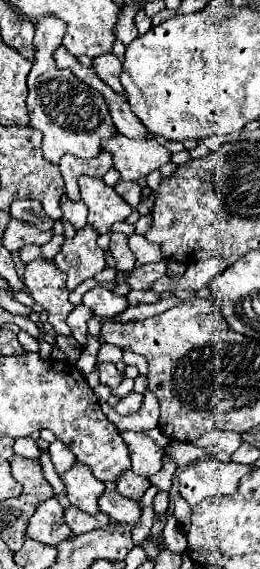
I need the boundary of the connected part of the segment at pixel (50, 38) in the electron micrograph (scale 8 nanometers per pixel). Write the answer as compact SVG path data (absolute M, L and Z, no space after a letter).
M42 17L36 25L36 37L34 37L34 65L28 75L28 115L30 115L30 127L42 131L42 151L44 159L48 163L58 163L62 155L70 153L80 159L92 159L96 157L102 147L102 139L110 139L118 135L116 125L112 123L106 99L96 93L90 87L84 87L82 93L82 81L68 71L58 69L54 63L54 49L60 45L60 39L64 35L66 27L64 22L56 17Z

